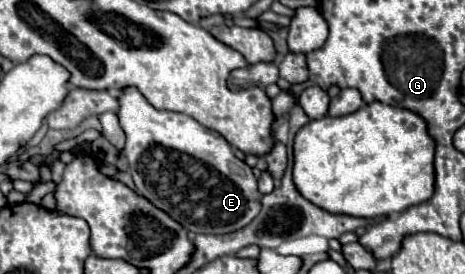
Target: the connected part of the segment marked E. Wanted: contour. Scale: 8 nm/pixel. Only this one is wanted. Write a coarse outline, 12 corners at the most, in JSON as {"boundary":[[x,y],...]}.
{"boundary":[[119,95],[137,193],[189,233],[233,233],[257,179],[217,133]]}

